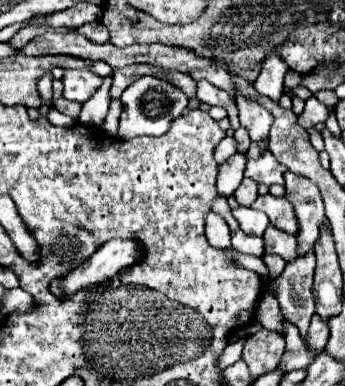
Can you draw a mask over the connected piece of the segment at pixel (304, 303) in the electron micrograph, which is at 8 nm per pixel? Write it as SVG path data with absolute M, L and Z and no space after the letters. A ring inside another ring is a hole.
M308 251L306 255L298 255L294 261L286 263L284 273L278 279L270 279L266 287L268 291L276 293L282 315L286 317L286 321L292 321L296 325L302 339L306 339L308 335L308 325L314 315L314 303L316 303L312 295L312 277L314 277L314 253Z

